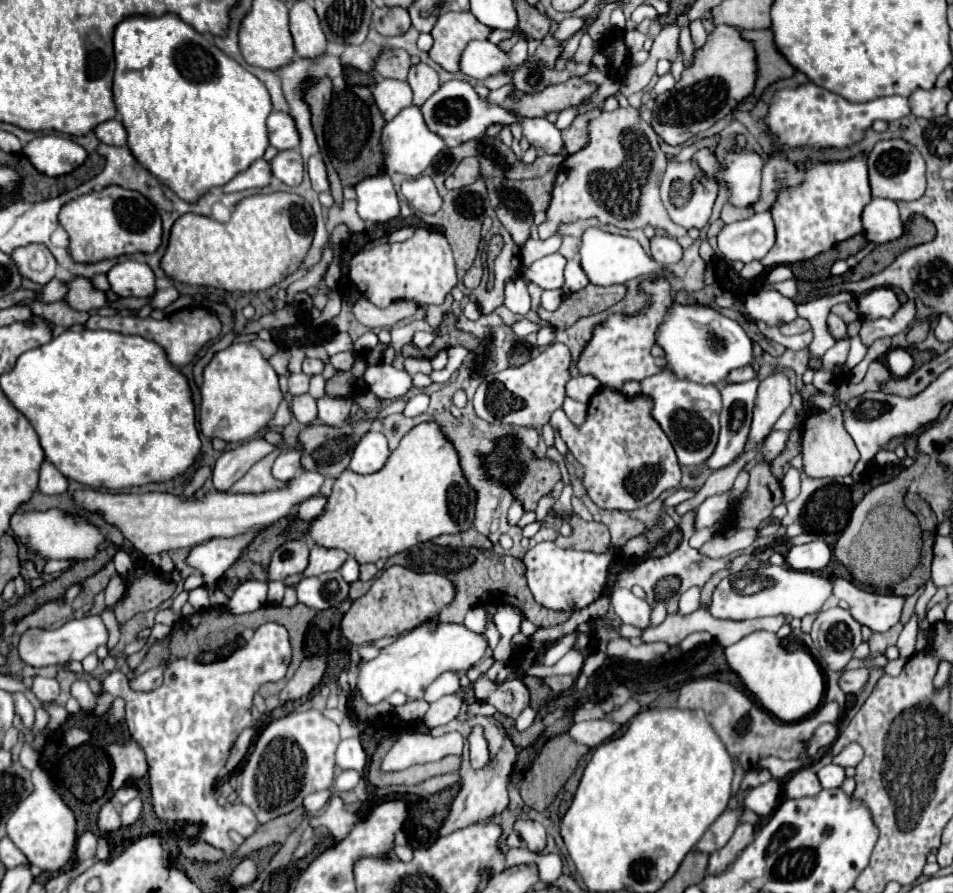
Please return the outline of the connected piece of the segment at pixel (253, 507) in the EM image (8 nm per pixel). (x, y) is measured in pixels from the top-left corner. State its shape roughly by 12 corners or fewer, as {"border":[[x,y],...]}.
{"border":[[324,476],[262,494],[78,490],[142,554],[234,538],[286,518]]}

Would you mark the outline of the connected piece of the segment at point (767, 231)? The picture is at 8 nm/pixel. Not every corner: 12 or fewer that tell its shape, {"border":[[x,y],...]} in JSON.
{"border":[[762,212],[724,226],[724,258],[748,264],[774,246],[772,216]]}

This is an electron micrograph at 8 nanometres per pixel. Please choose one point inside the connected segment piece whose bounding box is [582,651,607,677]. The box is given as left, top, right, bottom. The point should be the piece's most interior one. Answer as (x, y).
(594, 661)

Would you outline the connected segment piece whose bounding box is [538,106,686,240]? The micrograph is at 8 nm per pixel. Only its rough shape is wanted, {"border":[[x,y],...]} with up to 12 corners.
{"border":[[632,106],[588,124],[560,164],[542,240],[560,222],[686,230],[660,200],[666,156]]}

